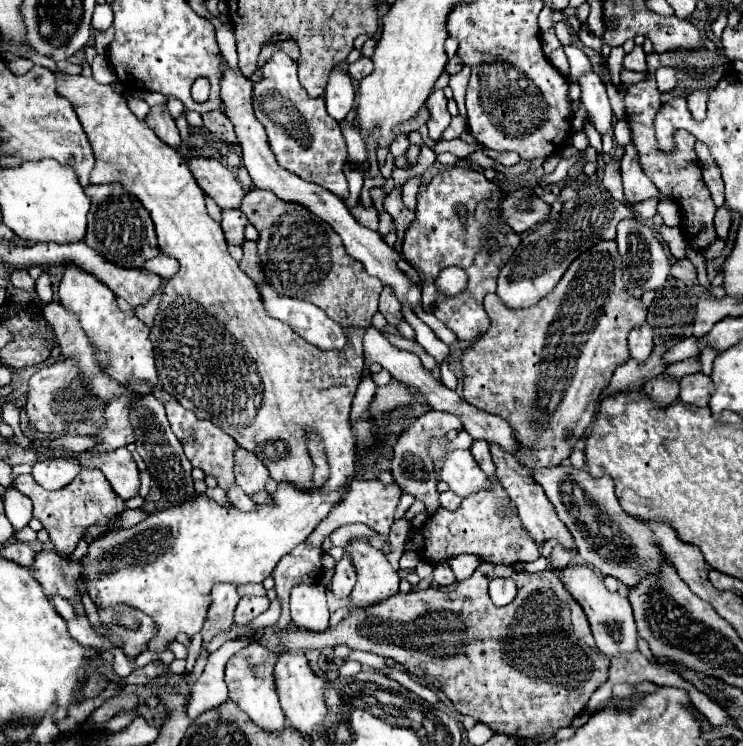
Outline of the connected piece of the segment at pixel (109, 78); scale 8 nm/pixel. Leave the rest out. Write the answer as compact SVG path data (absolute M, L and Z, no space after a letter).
M98 54L90 66L92 66L94 78L96 78L100 84L114 84L114 82L116 82L114 68L112 68L112 64L110 64L110 60L108 60L106 54Z

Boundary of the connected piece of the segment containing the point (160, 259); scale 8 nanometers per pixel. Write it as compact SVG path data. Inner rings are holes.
M160 252L156 258L148 260L148 264L144 264L144 268L158 274L158 276L162 276L164 280L170 280L178 272L178 260Z

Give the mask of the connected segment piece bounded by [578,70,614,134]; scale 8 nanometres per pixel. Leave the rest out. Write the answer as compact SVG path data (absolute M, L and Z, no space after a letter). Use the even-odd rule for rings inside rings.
M590 70L584 76L580 76L580 88L582 88L582 104L586 106L588 114L594 120L594 126L600 134L606 134L612 130L614 126L614 118L612 118L612 108L606 96L606 88L600 80L600 76Z

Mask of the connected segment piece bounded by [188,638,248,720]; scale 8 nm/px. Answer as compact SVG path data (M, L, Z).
M246 638L226 641L216 652L208 656L202 676L190 686L188 716L194 720L202 712L212 710L228 700L228 690L224 681L224 671L228 658L248 644Z

